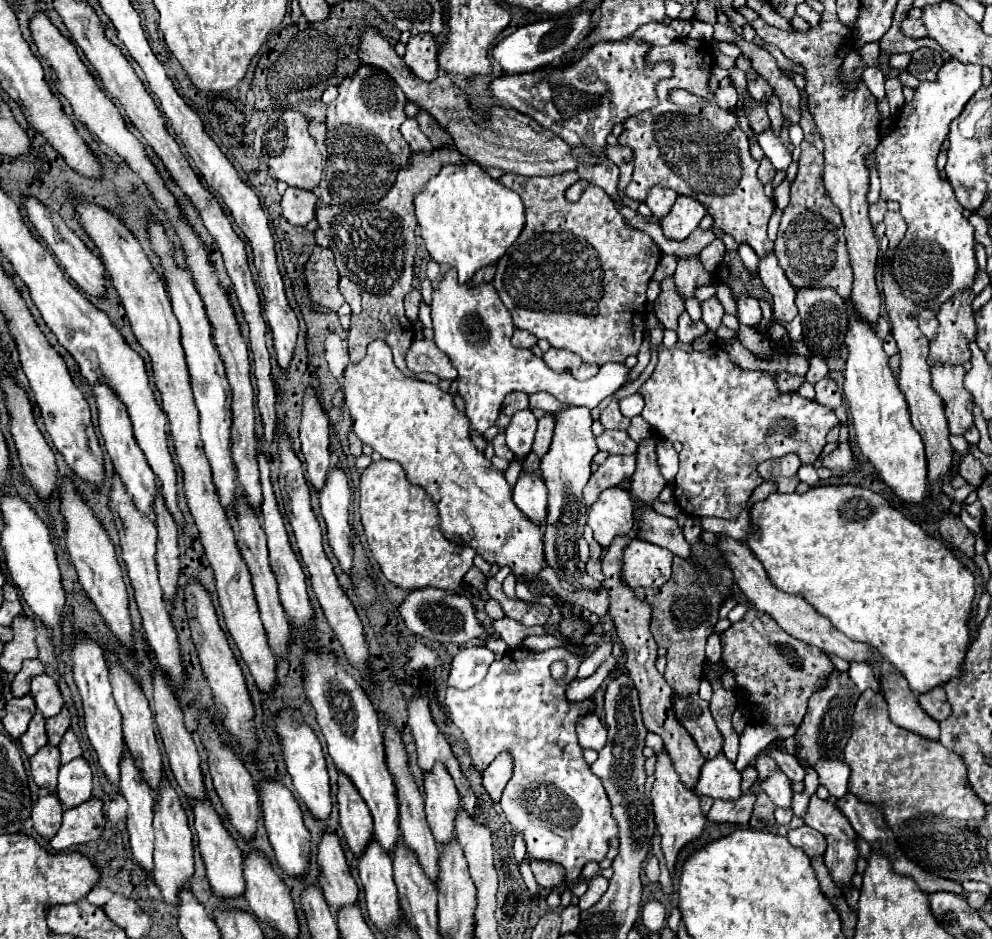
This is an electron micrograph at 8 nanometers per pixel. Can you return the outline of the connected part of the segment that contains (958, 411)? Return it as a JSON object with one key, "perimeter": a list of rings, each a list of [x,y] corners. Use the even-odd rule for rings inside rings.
{"perimeter":[[[934,364],[930,368],[932,386],[942,396],[950,434],[964,434],[972,422],[972,394],[964,388],[964,368],[954,364]]]}

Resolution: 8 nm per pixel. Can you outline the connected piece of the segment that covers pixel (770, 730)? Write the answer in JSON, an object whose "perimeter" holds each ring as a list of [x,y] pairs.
{"perimeter":[[[748,724],[744,732],[740,734],[740,754],[736,758],[736,768],[742,772],[748,762],[762,752],[766,746],[770,746],[778,738],[790,738],[794,736],[798,726],[766,726],[766,724]]]}

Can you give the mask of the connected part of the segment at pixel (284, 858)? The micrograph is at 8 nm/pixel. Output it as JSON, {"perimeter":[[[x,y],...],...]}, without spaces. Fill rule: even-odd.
{"perimeter":[[[260,778],[260,804],[262,804],[262,818],[266,832],[270,836],[270,844],[274,848],[278,866],[288,874],[304,874],[308,870],[308,856],[310,856],[310,832],[302,822],[302,810],[292,796],[292,792],[276,780]]]}

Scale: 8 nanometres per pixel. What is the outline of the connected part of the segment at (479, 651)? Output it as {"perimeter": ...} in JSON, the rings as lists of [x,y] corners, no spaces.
{"perimeter":[[[486,646],[464,648],[452,660],[452,670],[448,678],[448,686],[468,690],[484,680],[490,664],[494,662],[494,652]]]}

